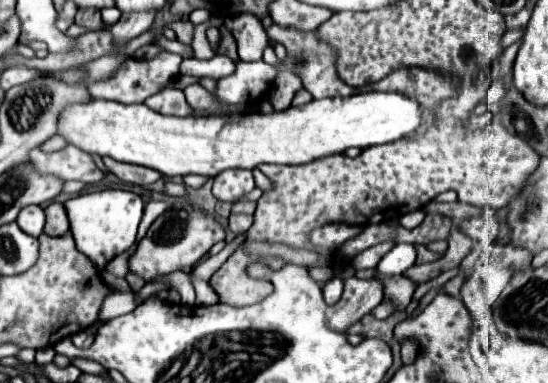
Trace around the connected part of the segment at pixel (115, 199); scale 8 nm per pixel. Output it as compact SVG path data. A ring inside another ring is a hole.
M100 190L92 194L80 194L64 202L70 232L76 240L76 248L86 254L98 270L136 242L136 230L144 212L144 202L138 194L128 190Z

